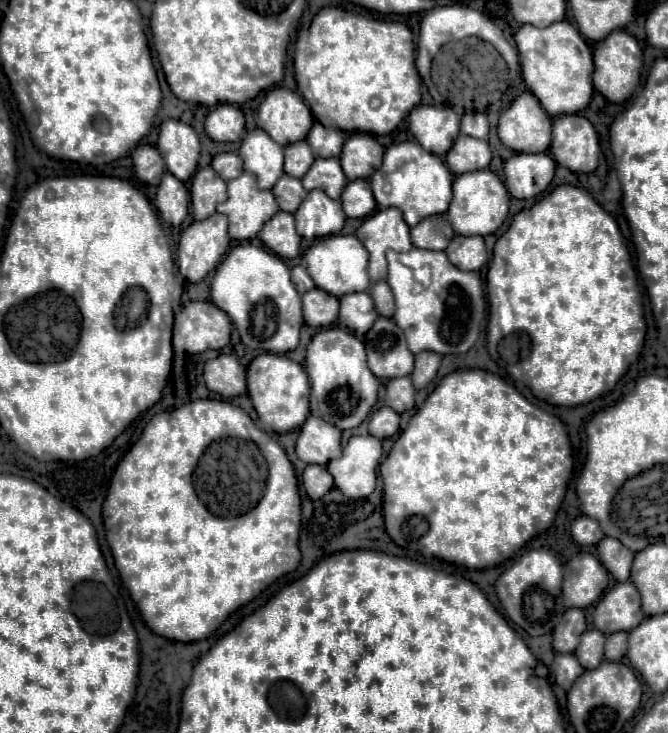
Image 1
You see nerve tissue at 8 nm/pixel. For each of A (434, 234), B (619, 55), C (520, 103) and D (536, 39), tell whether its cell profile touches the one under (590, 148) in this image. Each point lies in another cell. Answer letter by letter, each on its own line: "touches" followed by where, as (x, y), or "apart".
A: apart
B: apart
C: touches (551, 134)
D: touches (566, 114)

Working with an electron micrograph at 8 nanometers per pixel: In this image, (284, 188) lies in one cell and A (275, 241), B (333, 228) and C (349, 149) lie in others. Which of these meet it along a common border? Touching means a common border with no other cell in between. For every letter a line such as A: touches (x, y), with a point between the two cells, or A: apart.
A: touches (286, 211)
B: touches (300, 203)
C: apart

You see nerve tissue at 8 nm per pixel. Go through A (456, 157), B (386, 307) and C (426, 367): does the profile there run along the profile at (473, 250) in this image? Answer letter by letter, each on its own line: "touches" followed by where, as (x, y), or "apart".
A: apart
B: apart
C: apart

